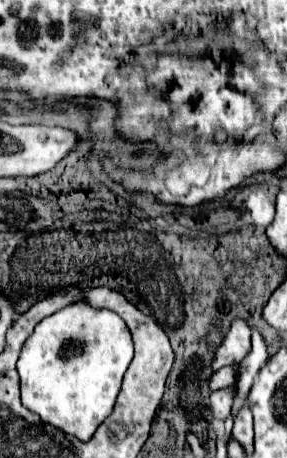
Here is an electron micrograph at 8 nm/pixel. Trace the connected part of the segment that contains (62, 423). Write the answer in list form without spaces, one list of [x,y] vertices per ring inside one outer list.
[[[83,298],[75,300],[53,316],[41,320],[33,336],[25,342],[17,362],[17,372],[21,376],[21,402],[31,412],[39,414],[43,422],[53,424],[55,428],[79,438],[81,442],[87,442],[101,426],[101,422],[111,414],[115,398],[121,390],[123,374],[131,360],[133,338],[127,324],[121,322],[121,318],[107,308],[97,310]]]

